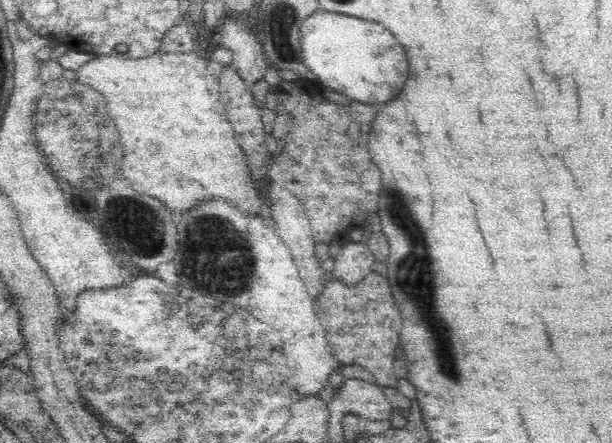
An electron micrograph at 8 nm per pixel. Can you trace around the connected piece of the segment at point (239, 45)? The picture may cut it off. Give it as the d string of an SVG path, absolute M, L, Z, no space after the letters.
M226 18L221 30L224 47L232 52L231 68L252 89L257 81L264 80L269 61L265 49L252 31L236 23L236 19Z

